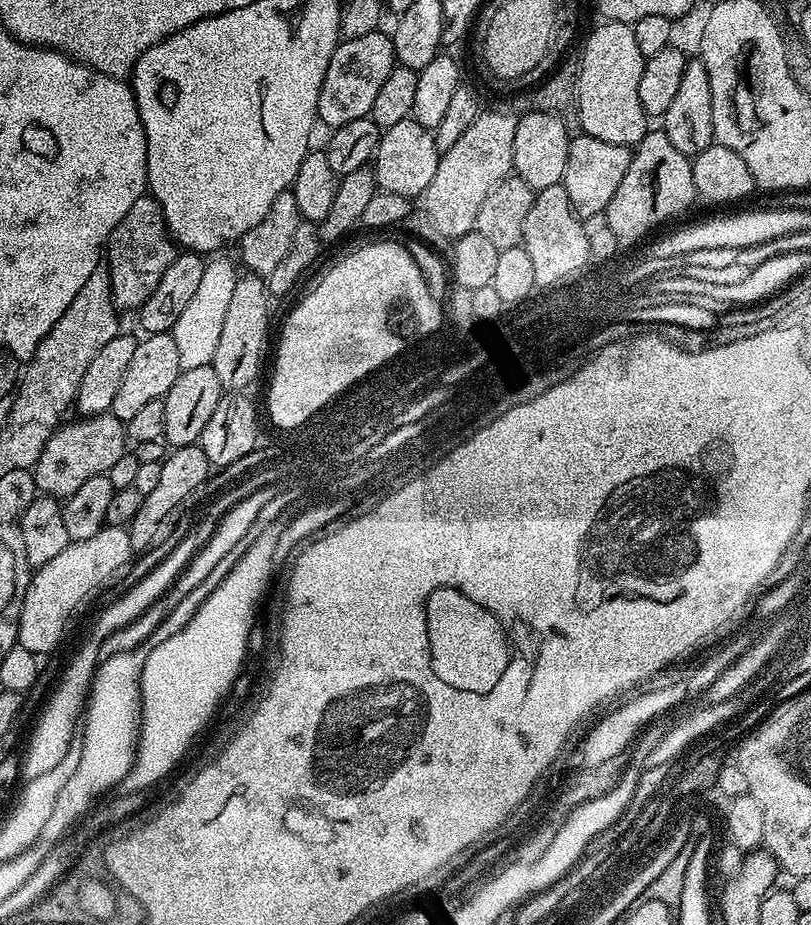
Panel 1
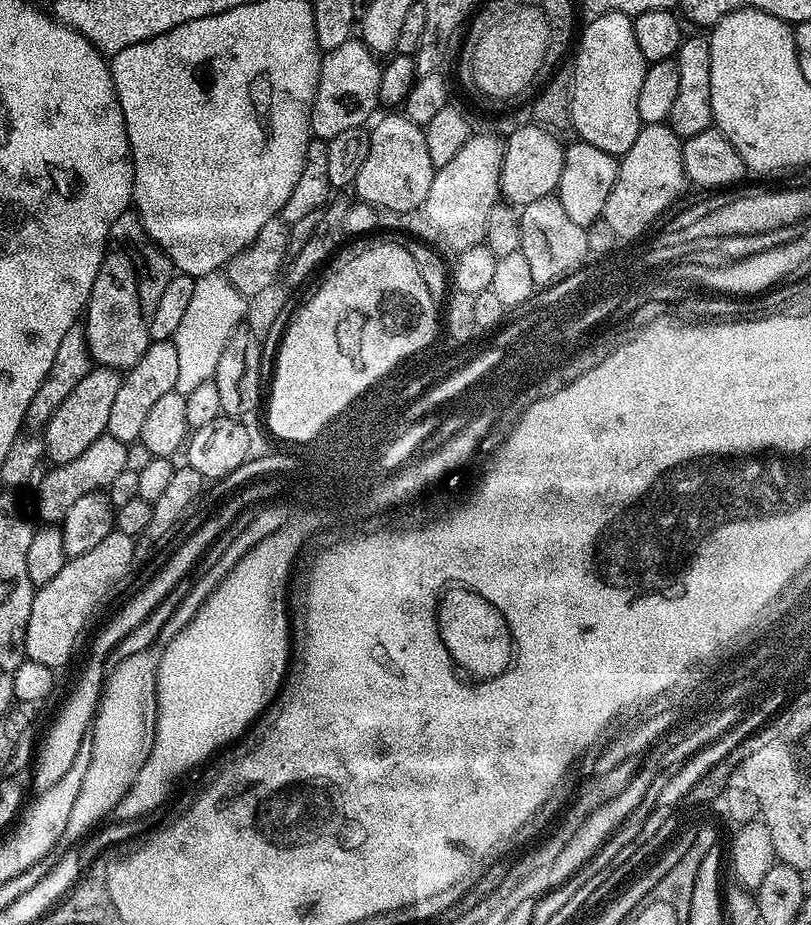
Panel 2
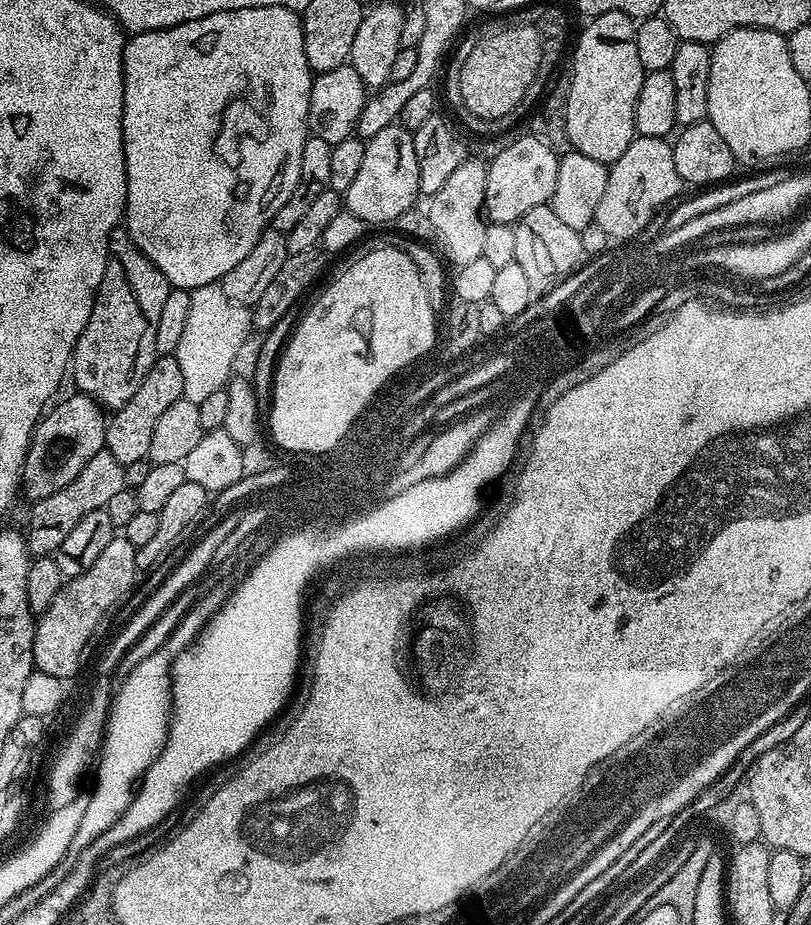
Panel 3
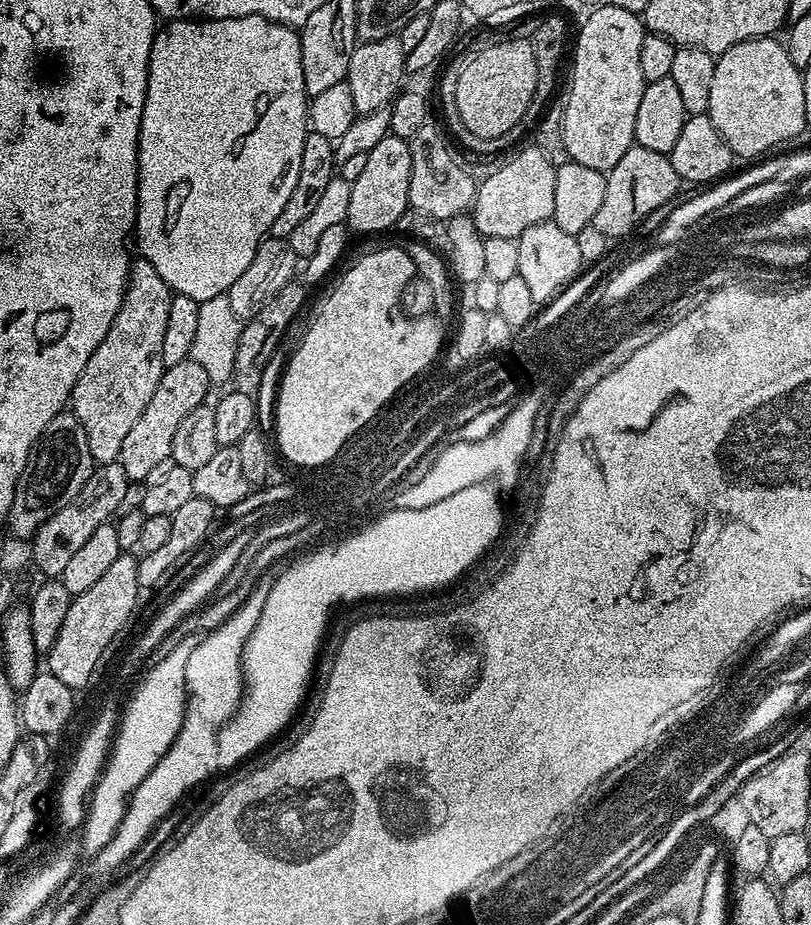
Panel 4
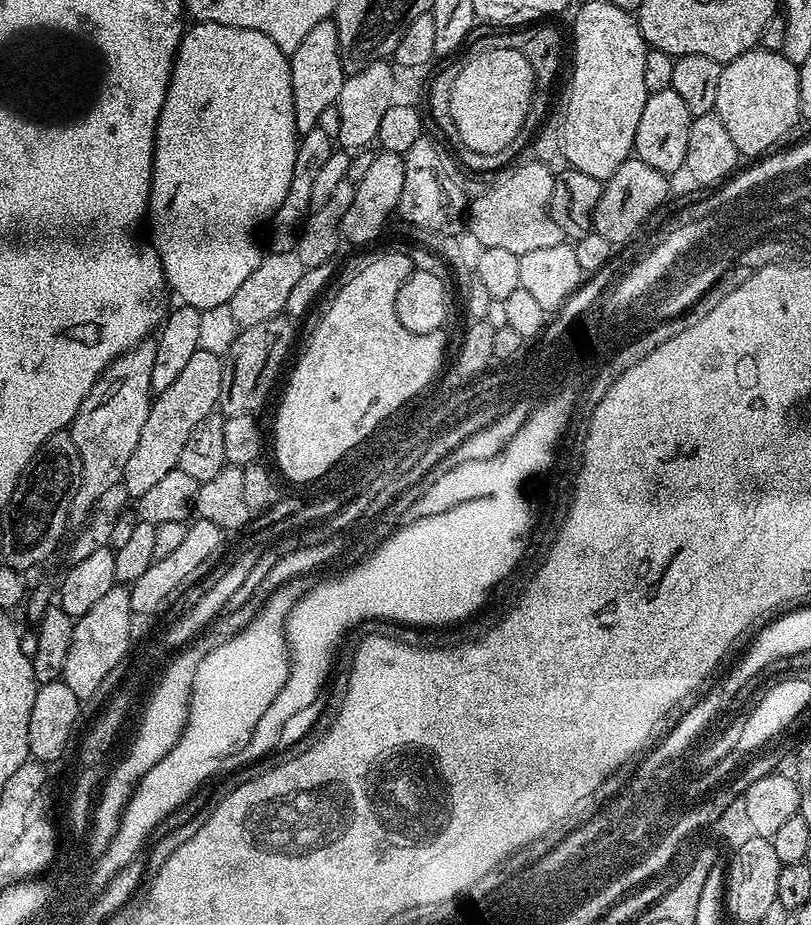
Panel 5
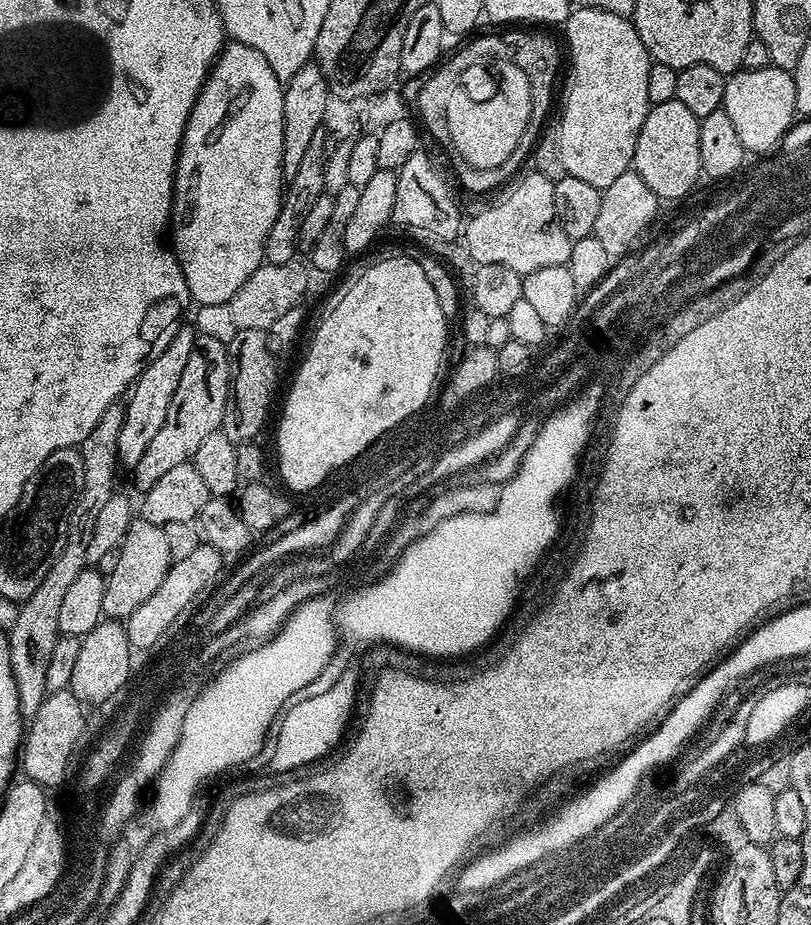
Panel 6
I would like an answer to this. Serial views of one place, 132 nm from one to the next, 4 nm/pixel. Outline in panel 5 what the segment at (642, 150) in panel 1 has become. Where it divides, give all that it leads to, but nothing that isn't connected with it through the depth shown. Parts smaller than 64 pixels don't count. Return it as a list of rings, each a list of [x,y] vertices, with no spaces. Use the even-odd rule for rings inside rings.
[[[629,158],[622,162],[612,177],[603,181],[598,206],[592,215],[592,231],[602,234],[613,246],[624,246],[622,244],[663,206],[668,196],[668,180],[665,173],[654,170],[654,166],[646,166],[641,160]]]

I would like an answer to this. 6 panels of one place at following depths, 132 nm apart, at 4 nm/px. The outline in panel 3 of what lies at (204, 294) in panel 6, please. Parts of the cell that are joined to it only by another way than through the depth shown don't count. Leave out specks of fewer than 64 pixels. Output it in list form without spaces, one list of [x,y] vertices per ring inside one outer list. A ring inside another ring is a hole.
[[[254,6],[253,8],[243,8],[242,10],[215,12],[206,18],[194,18],[190,22],[182,22],[173,28],[163,28],[153,32],[137,32],[125,39],[122,70],[124,71],[122,130],[124,131],[124,173],[126,174],[126,206],[124,207],[123,227],[126,229],[130,239],[138,246],[140,253],[150,262],[154,262],[154,266],[158,266],[158,270],[162,270],[162,274],[167,278],[172,288],[191,290],[198,286],[215,284],[223,280],[224,275],[230,270],[234,270],[234,266],[238,266],[238,262],[242,262],[242,258],[246,258],[246,254],[250,254],[250,250],[254,250],[254,242],[258,242],[260,235],[271,225],[274,214],[278,214],[278,210],[282,210],[282,206],[286,206],[286,198],[290,198],[290,194],[294,194],[294,186],[298,186],[298,174],[302,166],[302,146],[308,141],[310,135],[307,114],[310,110],[311,88],[314,79],[312,67],[306,62],[304,22],[301,13],[282,6]]]

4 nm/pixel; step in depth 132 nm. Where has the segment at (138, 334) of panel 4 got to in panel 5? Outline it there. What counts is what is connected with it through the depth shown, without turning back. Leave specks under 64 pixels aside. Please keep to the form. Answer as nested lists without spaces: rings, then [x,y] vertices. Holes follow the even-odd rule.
[[[149,338],[110,362],[108,369],[94,382],[90,394],[86,394],[78,414],[72,420],[70,431],[74,446],[78,446],[78,454],[82,458],[82,474],[80,488],[70,506],[69,525],[87,525],[98,498],[102,498],[110,486],[122,483],[126,462],[130,462],[130,454],[134,454],[138,438],[142,438],[142,426],[146,426],[146,418],[152,409],[154,393],[151,375],[154,374],[155,353],[156,341]]]

